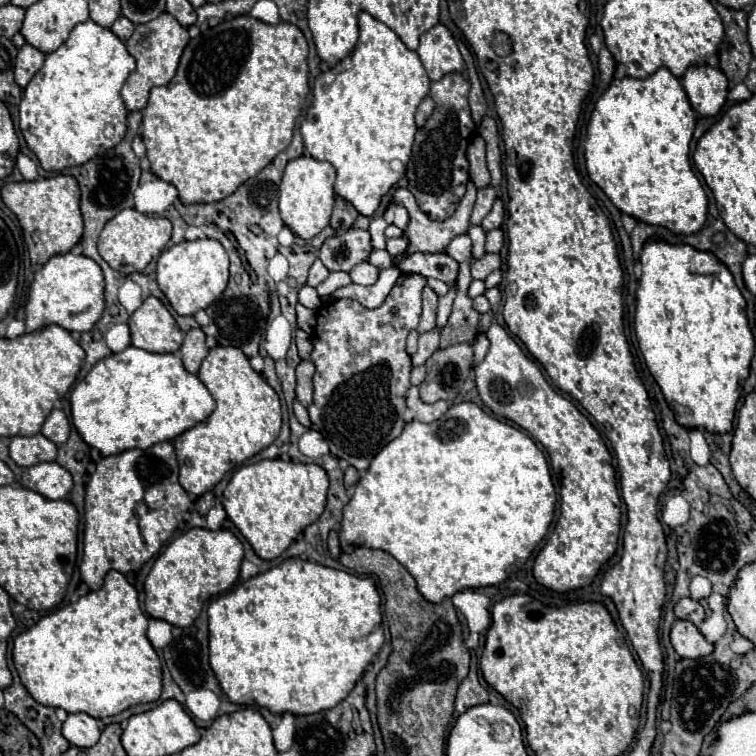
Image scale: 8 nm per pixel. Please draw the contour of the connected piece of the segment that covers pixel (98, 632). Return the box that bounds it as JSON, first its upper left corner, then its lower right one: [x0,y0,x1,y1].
[14,570,162,718]

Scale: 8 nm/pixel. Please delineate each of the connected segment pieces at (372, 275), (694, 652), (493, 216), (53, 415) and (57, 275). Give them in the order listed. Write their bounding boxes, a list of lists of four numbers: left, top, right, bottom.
[[350,262,378,286],[670,620,714,660],[482,200,504,228],[42,410,70,446],[26,254,104,332]]

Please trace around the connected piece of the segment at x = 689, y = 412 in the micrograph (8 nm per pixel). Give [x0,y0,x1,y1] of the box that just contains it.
[634,240,754,434]

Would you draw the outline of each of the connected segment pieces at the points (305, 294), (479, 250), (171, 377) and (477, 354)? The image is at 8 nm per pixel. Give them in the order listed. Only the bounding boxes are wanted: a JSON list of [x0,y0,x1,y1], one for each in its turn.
[[298,286,322,310],[468,226,486,258],[70,346,216,456],[472,334,490,368]]

